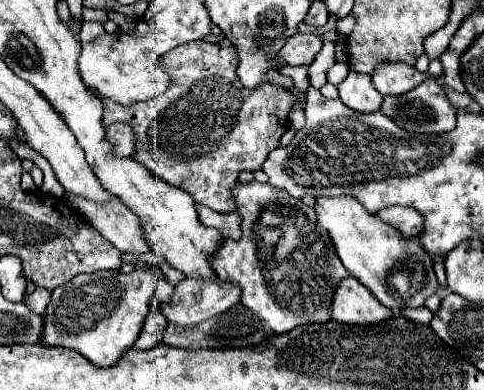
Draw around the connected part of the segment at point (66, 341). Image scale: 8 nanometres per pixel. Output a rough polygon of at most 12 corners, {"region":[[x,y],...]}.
{"region":[[151,274],[53,290],[43,344],[113,366],[149,312]]}

